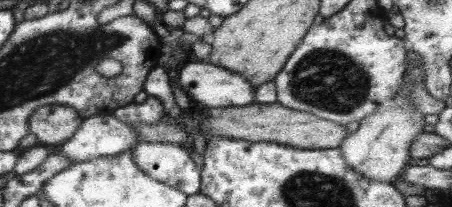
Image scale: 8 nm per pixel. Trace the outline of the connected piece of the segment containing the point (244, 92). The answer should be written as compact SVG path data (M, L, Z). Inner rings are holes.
M207 62L187 63L179 75L179 87L204 109L243 107L254 102L254 87L243 77Z

